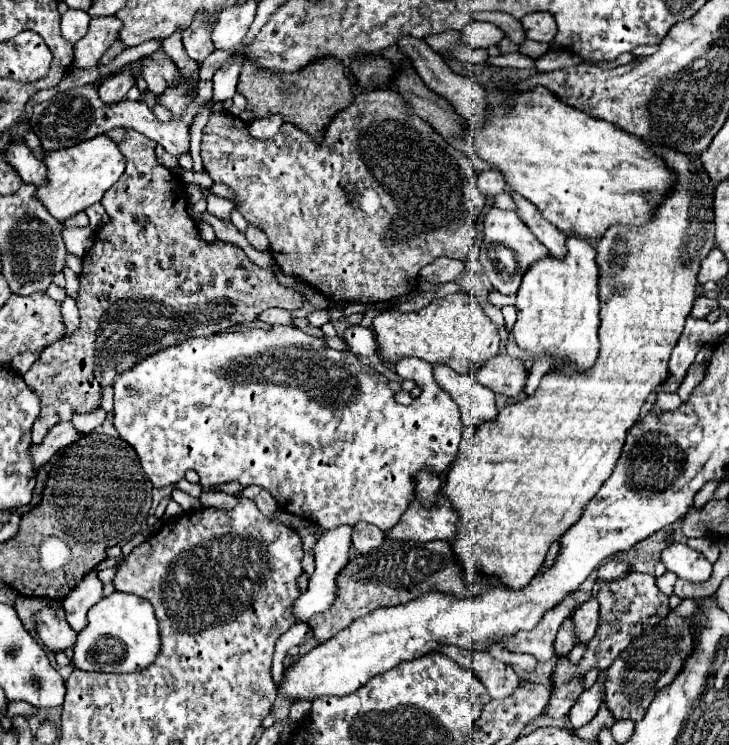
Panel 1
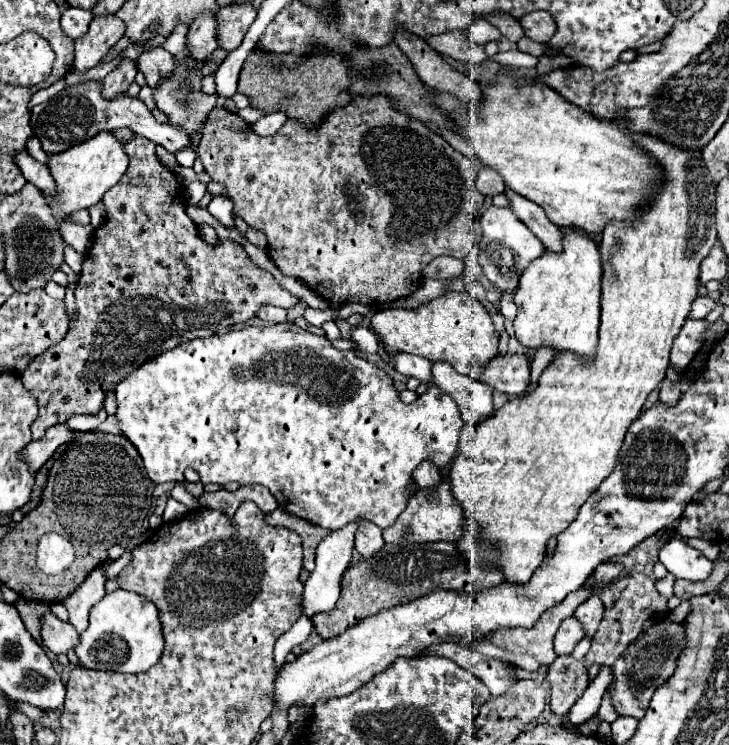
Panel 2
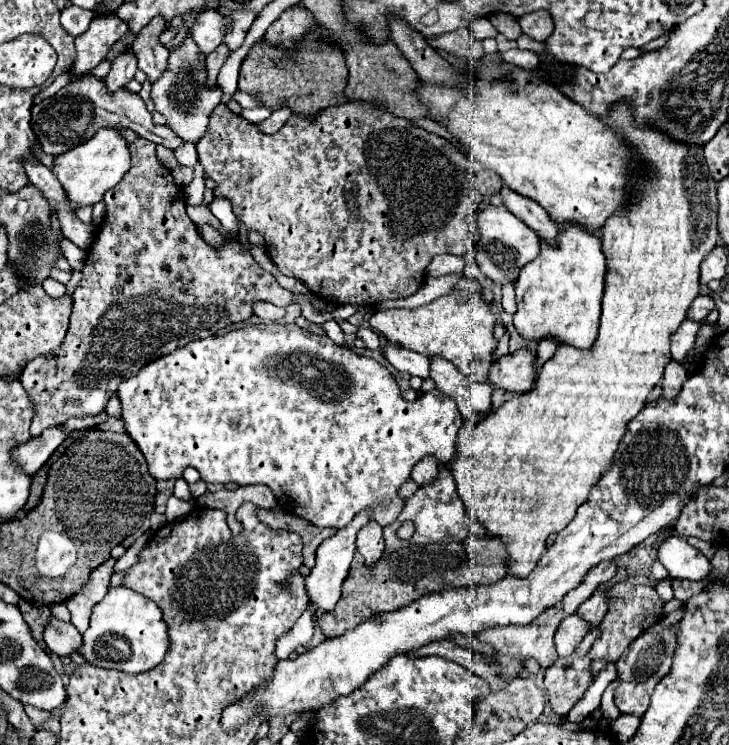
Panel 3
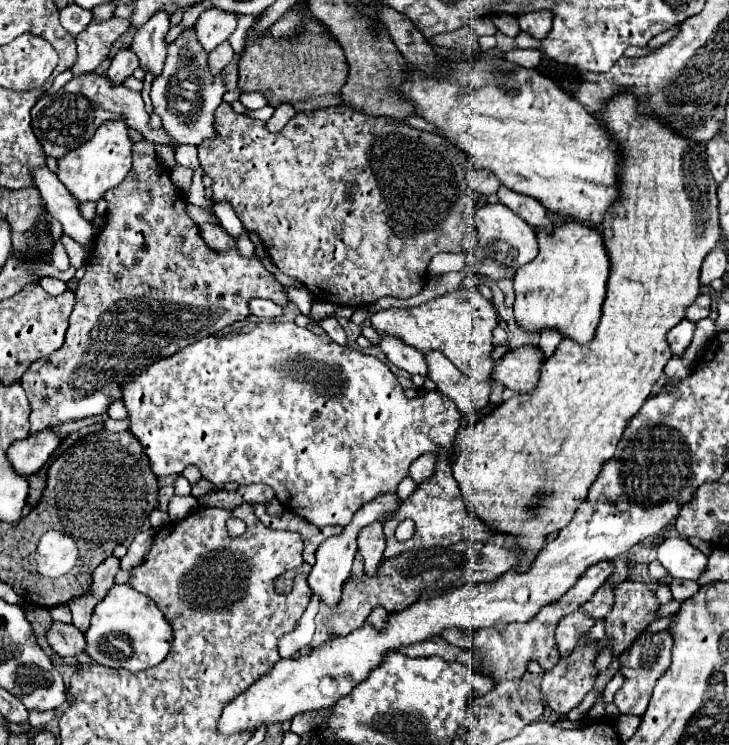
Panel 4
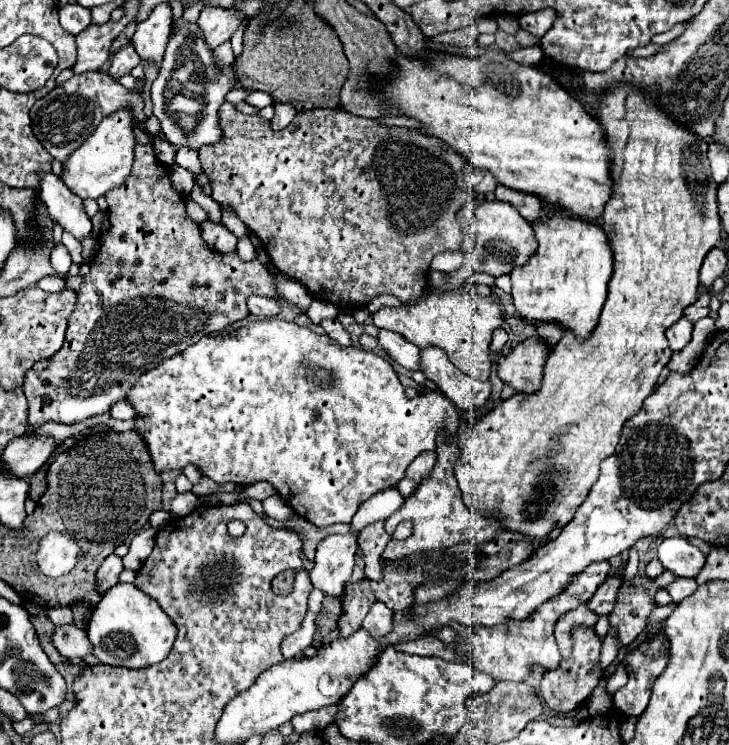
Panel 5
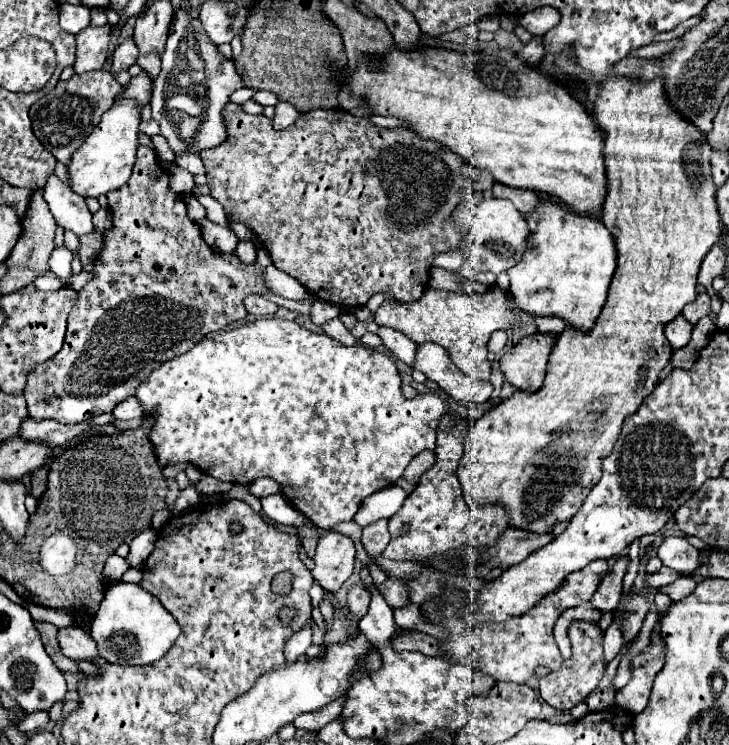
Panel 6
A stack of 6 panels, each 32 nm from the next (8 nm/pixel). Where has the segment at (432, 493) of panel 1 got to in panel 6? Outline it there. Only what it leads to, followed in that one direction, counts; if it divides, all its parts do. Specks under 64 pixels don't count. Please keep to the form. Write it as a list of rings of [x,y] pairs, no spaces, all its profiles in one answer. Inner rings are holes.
[[[424,450],[418,456],[414,456],[404,472],[404,478],[420,478],[430,466],[434,464],[434,452],[432,450]]]

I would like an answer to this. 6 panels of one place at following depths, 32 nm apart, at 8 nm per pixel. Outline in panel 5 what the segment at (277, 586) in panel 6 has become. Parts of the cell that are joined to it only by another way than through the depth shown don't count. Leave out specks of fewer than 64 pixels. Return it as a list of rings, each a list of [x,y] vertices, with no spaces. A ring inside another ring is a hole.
[[[288,570],[277,575],[272,581],[272,590],[277,595],[286,596],[290,593],[290,586],[294,581],[295,572]]]

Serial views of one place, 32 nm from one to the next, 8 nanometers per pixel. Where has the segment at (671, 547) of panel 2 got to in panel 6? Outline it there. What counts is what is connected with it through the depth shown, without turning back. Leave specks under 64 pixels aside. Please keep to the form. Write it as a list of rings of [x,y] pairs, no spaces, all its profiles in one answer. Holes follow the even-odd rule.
[[[676,536],[664,538],[664,542],[658,548],[658,558],[664,566],[682,574],[692,574],[700,566],[698,550],[686,538]]]

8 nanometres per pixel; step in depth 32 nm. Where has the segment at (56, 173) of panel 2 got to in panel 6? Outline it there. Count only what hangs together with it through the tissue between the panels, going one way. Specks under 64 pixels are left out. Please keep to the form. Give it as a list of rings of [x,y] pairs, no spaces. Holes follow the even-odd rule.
[[[142,70],[138,76],[132,76],[126,86],[122,86],[122,92],[114,100],[112,108],[102,116],[102,122],[98,128],[92,130],[92,134],[84,140],[84,144],[74,152],[72,162],[68,166],[70,178],[72,178],[72,190],[80,194],[82,198],[86,196],[102,196],[108,194],[110,190],[122,188],[130,176],[132,168],[136,162],[136,152],[138,152],[138,126],[140,126],[140,112],[146,104],[150,104],[152,98],[152,84],[154,78]]]

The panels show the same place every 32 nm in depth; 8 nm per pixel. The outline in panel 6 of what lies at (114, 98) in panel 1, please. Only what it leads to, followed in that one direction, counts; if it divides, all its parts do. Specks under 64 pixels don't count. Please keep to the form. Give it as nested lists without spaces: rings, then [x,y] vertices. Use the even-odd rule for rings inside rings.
[[[134,36],[126,38],[112,54],[112,74],[118,74],[124,68],[130,68],[138,58],[138,48],[134,42]]]

